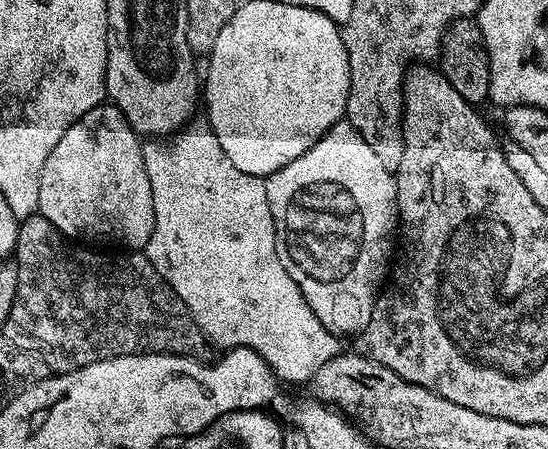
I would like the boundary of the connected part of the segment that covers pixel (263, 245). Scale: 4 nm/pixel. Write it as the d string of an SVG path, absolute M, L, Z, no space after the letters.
M197 124L186 125L172 139L158 144L161 145L158 149L148 150L145 153L147 179L151 179L151 195L155 207L155 227L151 231L151 239L146 243L143 252L155 267L155 271L159 271L159 275L177 292L179 299L183 299L187 311L191 311L195 323L203 331L203 335L208 339L210 346L217 348L218 345L221 351L250 349L258 353L273 368L273 373L282 382L312 382L319 369L342 352L343 345L337 342L340 341L338 334L331 332L327 327L323 327L323 323L319 323L319 315L315 315L315 311L311 311L311 307L307 303L307 299L303 299L295 279L291 279L291 275L287 275L287 267L283 267L283 263L279 259L275 219L271 215L271 203L267 203L265 178L247 175L247 171L239 171L239 167L235 167L235 163L231 163L231 159L227 159L227 155L223 155L223 147L219 147L219 139L215 139L213 130L209 128L208 124Z

